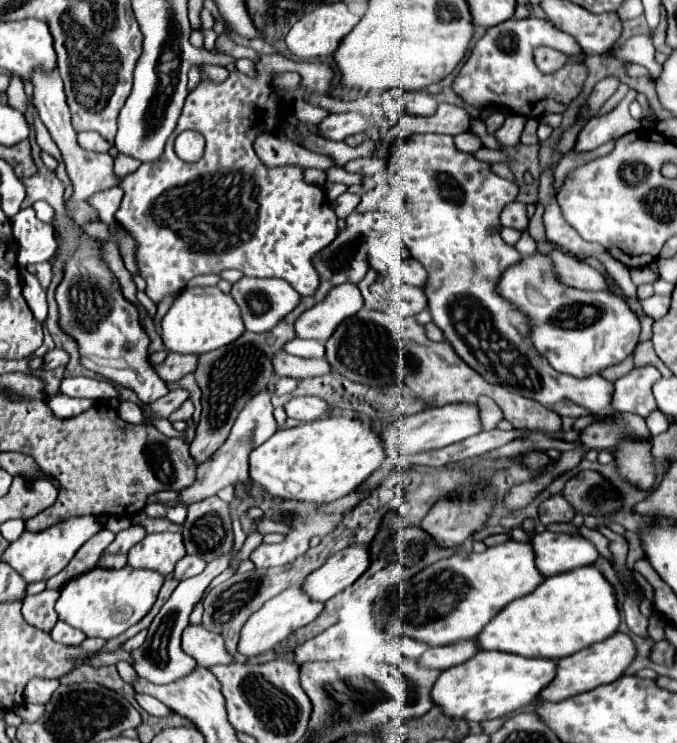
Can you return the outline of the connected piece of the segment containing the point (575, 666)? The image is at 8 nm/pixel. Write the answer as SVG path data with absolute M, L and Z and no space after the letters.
M615 632L613 636L609 636L607 640L601 640L599 644L593 644L589 648L583 648L571 656L565 656L557 662L557 676L555 680L541 692L541 698L543 700L565 700L569 696L575 696L575 694L583 694L583 692L589 692L601 684L607 684L607 682L613 682L617 680L625 670L627 666L633 662L637 654L637 648L633 644L633 640L629 638L629 634L623 634L623 632Z

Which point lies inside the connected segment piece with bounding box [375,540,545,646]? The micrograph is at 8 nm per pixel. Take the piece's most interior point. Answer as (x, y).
(453, 599)

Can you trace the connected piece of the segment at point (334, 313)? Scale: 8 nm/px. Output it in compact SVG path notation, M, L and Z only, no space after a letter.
M343 284L333 288L321 304L303 312L295 322L295 332L299 338L315 338L325 342L335 328L349 316L363 308L363 298L355 284Z

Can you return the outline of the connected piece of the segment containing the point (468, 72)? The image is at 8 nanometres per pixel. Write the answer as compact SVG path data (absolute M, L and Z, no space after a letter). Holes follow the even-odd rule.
M529 16L525 20L511 18L489 28L487 34L477 40L471 56L455 76L453 90L457 96L463 98L463 102L477 108L501 106L523 118L539 118L545 114L563 114L567 106L581 94L585 80L585 56L575 38L555 28L547 20ZM539 46L559 50L567 56L567 62L559 70L543 74L533 60L533 50Z

